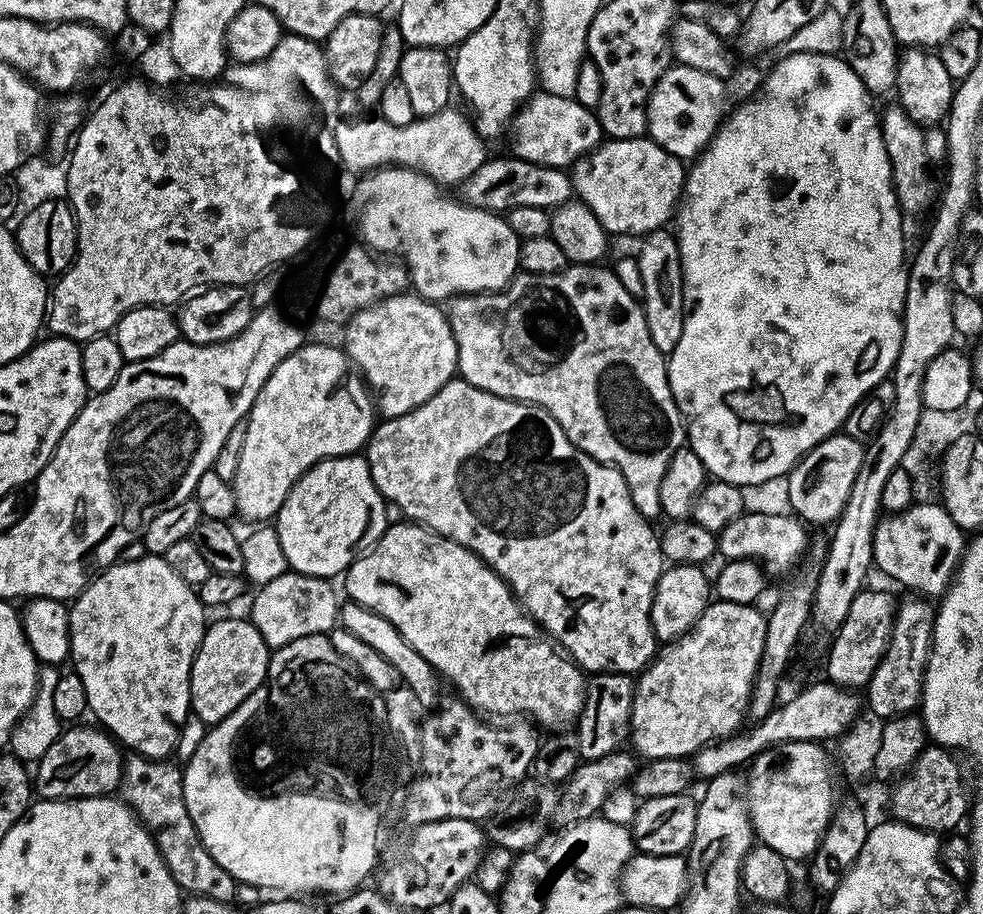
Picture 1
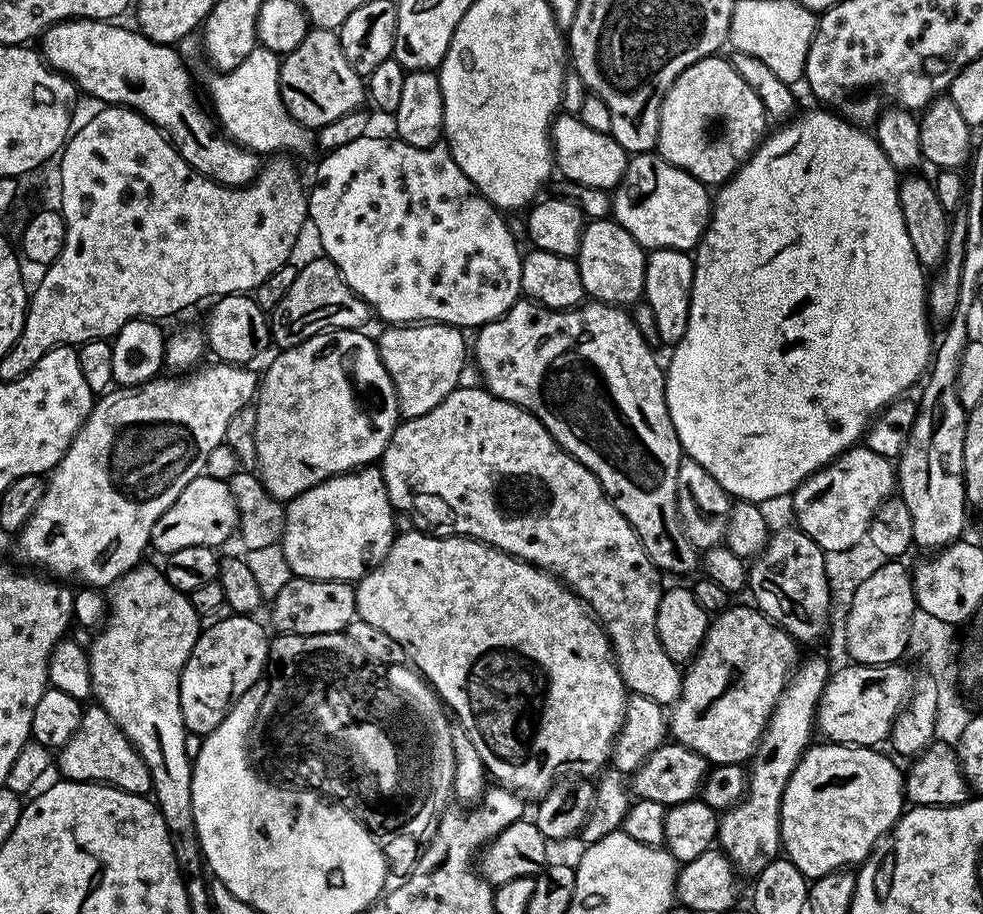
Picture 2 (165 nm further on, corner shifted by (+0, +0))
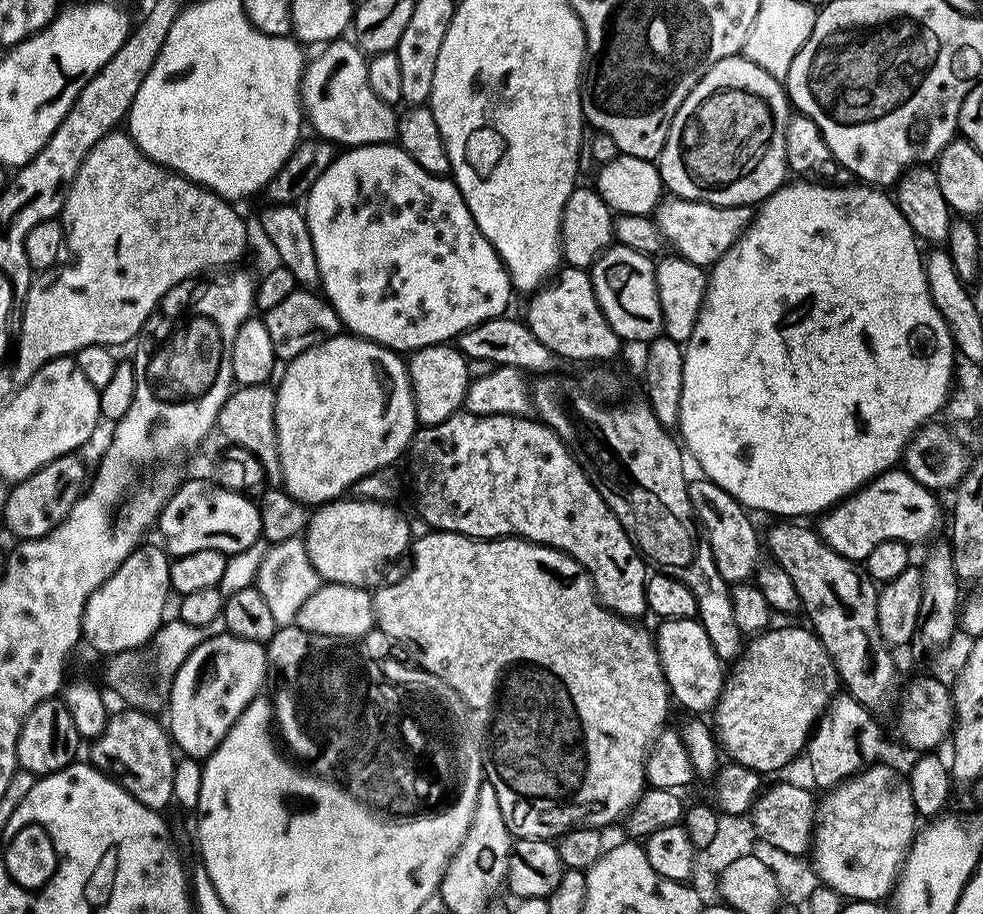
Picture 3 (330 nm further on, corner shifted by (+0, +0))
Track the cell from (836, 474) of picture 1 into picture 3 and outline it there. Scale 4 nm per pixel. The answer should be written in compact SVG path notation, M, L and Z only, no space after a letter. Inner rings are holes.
M889 470L881 476L876 476L864 487L860 488L853 496L847 496L833 508L823 513L818 520L820 537L831 546L840 556L847 560L863 562L882 542L902 540L909 546L915 546L919 540L924 540L940 524L940 504L936 501L937 493L933 489L922 486L910 473L903 470Z

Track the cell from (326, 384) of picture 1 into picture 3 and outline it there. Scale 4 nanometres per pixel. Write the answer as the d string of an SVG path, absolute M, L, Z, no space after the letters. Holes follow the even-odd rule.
M341 334L330 336L321 344L308 348L302 354L298 354L293 360L287 361L284 377L276 389L276 437L278 438L278 454L282 462L282 478L284 479L284 491L289 492L295 500L300 500L309 506L319 506L343 497L344 492L351 489L362 477L379 468L395 465L399 456L407 453L412 435L416 432L418 421L416 419L416 403L412 397L412 382L408 378L408 365L397 353L390 348L383 348L375 344L373 340L365 340L362 336Z

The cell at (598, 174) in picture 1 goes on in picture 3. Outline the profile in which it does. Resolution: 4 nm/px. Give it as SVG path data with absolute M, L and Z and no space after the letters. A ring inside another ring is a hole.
M669 195L661 199L654 213L656 225L662 230L665 241L672 244L677 253L685 256L705 270L711 269L713 264L734 246L734 242L747 230L754 212L747 204L719 208L706 202L697 200L683 200L680 196Z

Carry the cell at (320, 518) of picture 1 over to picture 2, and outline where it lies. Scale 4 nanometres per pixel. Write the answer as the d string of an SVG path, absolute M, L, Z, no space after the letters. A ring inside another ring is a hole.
M365 466L355 472L343 472L341 476L323 480L318 486L287 501L284 513L286 526L282 547L286 562L293 577L301 576L307 580L359 582L369 570L378 567L386 558L398 535L398 520L386 490L384 474L376 466Z

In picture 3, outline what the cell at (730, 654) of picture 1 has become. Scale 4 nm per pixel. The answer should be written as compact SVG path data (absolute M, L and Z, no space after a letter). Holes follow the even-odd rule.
M776 627L743 645L714 709L714 735L727 759L761 774L786 767L805 751L817 720L838 692L836 667L815 632Z

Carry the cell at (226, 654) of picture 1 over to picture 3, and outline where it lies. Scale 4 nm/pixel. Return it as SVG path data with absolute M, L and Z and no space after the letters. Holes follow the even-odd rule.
M231 634L204 640L182 662L172 683L166 705L166 727L175 747L185 757L207 760L226 738L234 722L256 696L261 695L264 679L270 676L265 645Z

